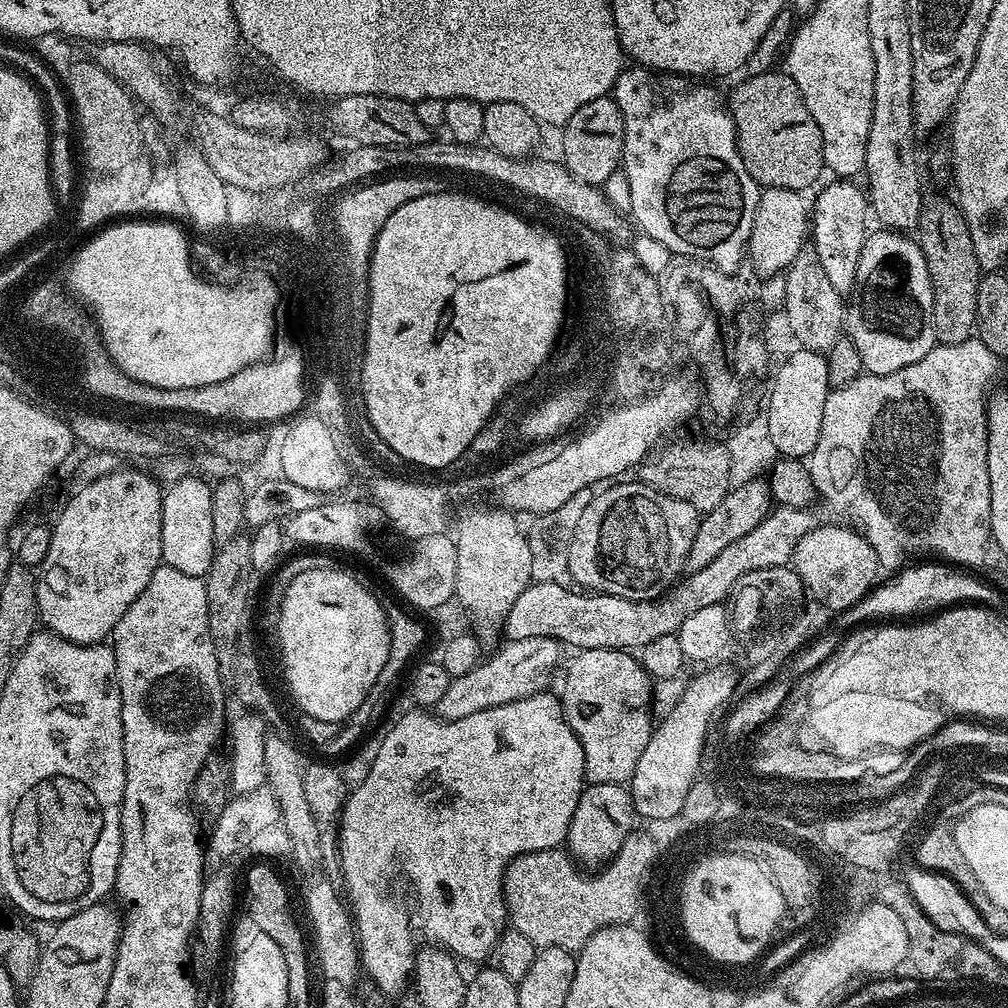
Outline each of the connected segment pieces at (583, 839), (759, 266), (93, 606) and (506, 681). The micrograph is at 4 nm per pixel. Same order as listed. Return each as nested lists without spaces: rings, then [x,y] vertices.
[[[588,784],[574,806],[570,822],[567,851],[577,864],[588,870],[596,870],[607,865],[618,854],[622,842],[634,831],[634,809],[632,793],[623,784]]]
[[[772,187],[761,191],[758,206],[754,210],[754,222],[751,223],[751,237],[746,249],[749,265],[759,278],[770,278],[778,272],[787,271],[794,258],[805,247],[810,228],[808,202],[800,192],[789,188]]]
[[[127,466],[106,474],[97,480],[87,481],[68,500],[58,515],[62,517],[60,532],[66,526],[76,526],[76,534],[86,536],[86,544],[90,546],[90,556],[80,560],[82,568],[86,568],[86,578],[78,576],[78,586],[66,590],[66,598],[38,598],[40,611],[39,623],[47,631],[69,640],[75,644],[91,646],[107,641],[116,631],[116,623],[126,614],[126,610],[146,590],[154,570],[162,563],[162,502],[164,492],[161,485],[151,475],[135,472]]]
[[[534,637],[524,641],[508,640],[505,645],[505,648],[497,647],[497,652],[488,661],[485,659],[478,663],[473,671],[452,678],[450,686],[446,686],[446,694],[442,694],[442,702],[436,704],[435,715],[442,720],[457,720],[493,708],[496,704],[509,704],[532,696],[535,692],[545,691],[548,672],[552,663],[555,663],[555,640]]]

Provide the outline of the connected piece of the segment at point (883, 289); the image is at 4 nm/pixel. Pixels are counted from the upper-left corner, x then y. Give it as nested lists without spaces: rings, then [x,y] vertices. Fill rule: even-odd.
[[[891,230],[876,231],[880,232],[873,231],[865,239],[861,257],[858,258],[855,289],[846,308],[850,317],[846,324],[846,335],[854,342],[858,358],[862,358],[863,371],[869,376],[885,376],[926,358],[938,341],[932,325],[932,283],[919,243],[908,234]]]

